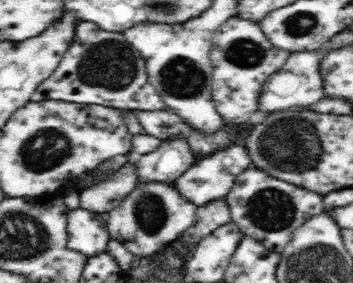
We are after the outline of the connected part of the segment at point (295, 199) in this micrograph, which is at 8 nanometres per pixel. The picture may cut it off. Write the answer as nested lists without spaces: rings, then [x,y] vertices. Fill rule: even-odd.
[[[253,167],[236,176],[233,187],[225,198],[232,220],[242,234],[277,253],[283,251],[295,229],[303,225],[313,213],[317,215],[325,209],[321,194],[277,179],[265,170]]]

